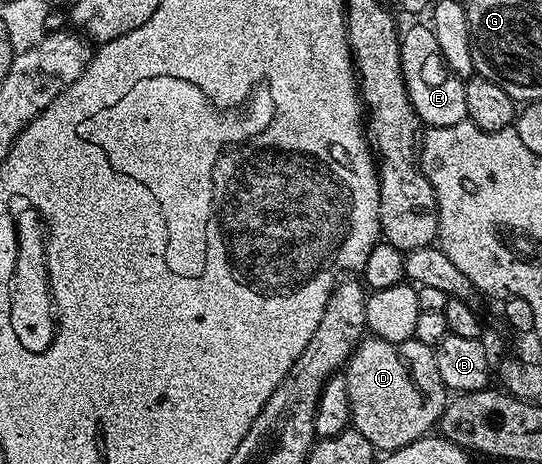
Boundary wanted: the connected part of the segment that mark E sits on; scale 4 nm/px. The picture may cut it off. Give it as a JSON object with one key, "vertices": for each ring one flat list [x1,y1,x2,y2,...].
{"vertices":[[425,22,410,23,413,25,406,32,404,29,401,36,401,73,407,86,407,94,422,125,431,128,455,126,467,117,465,80,456,76,447,66,439,50,439,42,435,42,432,27,428,23,421,23]]}

